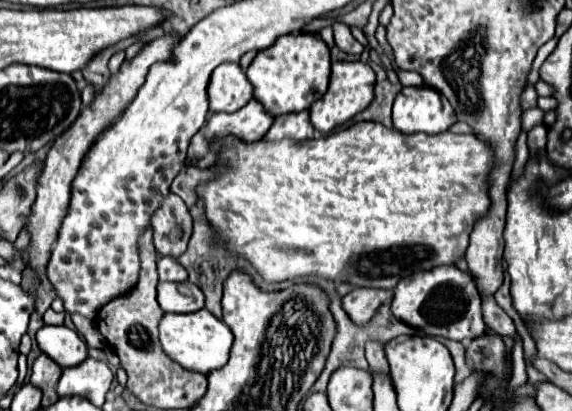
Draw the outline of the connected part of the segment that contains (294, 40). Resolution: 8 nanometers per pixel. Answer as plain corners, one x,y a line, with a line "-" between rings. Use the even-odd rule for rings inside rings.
289,33
283,35
275,45
257,53
247,69
247,79
253,85
255,99
271,115
283,115
293,111
309,109
311,103
321,99
329,85
331,55
327,43
317,33

